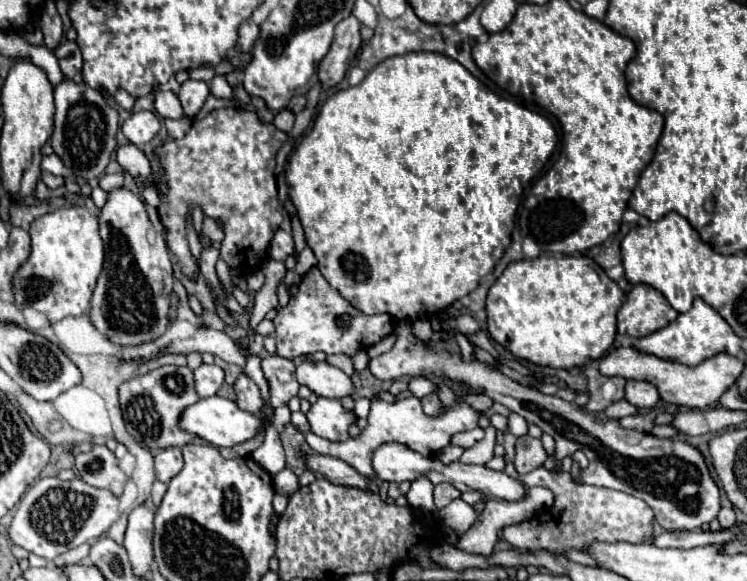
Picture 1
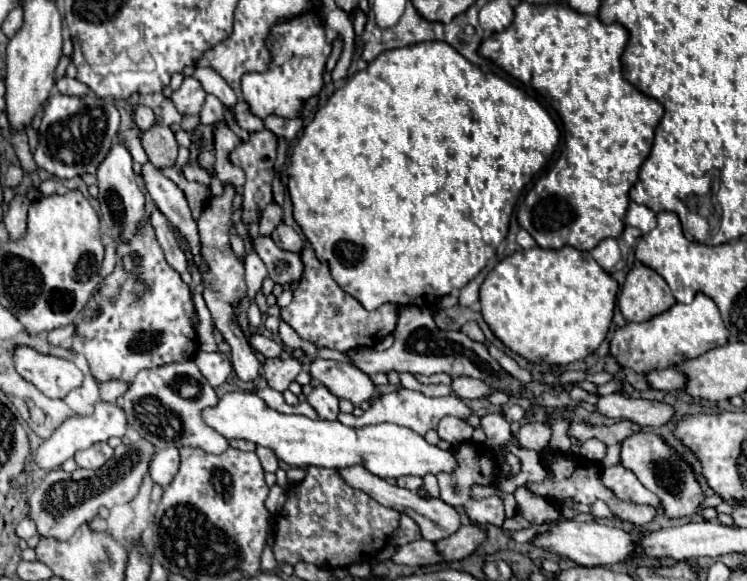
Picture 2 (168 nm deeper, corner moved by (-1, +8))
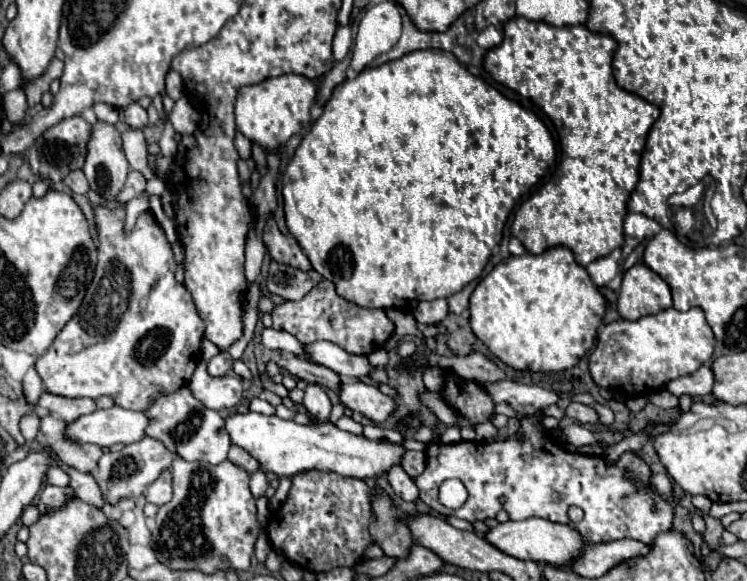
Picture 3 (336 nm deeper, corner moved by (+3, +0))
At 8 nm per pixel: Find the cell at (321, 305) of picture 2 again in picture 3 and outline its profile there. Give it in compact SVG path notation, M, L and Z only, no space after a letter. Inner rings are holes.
M328 280L318 282L298 302L286 300L284 304L274 306L272 318L274 318L274 326L272 326L274 330L286 330L302 344L312 344L316 340L330 340L350 354L364 354L364 356L382 348L394 332L394 324L388 320L384 310L360 308L354 302L344 300L342 296L336 294L334 284Z

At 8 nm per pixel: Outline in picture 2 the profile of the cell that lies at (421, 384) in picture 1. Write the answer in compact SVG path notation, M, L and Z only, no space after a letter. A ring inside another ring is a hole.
M462 376L462 378L454 378L452 380L452 390L456 396L460 398L468 398L468 400L474 400L474 398L486 398L488 396L488 386L482 382L482 380L476 380L476 378L468 378L468 376Z

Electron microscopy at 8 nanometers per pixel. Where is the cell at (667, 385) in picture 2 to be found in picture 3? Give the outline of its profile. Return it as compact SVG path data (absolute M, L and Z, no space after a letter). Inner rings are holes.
M702 366L694 374L680 376L676 380L668 382L666 388L674 396L682 396L682 394L688 394L688 396L704 396L704 394L710 394L712 392L712 386L714 386L712 368L710 366Z

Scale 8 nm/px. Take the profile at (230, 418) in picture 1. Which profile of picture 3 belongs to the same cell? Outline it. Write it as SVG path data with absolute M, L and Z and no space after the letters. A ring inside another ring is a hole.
M232 412L226 418L224 430L230 434L232 444L244 448L252 458L258 460L264 472L272 472L276 476L292 478L294 474L306 470L322 470L322 472L338 472L342 476L352 478L376 478L388 472L390 466L400 464L404 448L394 442L368 440L364 436L354 436L344 430L338 430L330 422L302 426L294 420L282 420L278 416L264 416L256 412L236 414Z

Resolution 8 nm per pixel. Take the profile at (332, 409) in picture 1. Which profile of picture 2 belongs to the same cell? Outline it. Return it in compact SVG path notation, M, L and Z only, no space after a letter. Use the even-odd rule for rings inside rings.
M318 384L312 390L312 394L308 396L308 404L318 412L320 420L332 420L336 418L336 414L340 414L338 398L332 392L328 392L322 384Z

